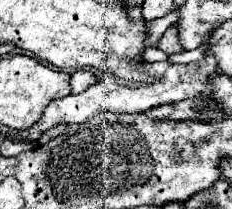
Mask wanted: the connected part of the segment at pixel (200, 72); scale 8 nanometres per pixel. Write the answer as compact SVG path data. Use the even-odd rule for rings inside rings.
M210 57L210 59L204 59L204 61L200 59L196 63L190 63L190 65L152 63L152 65L142 65L142 69L148 71L150 75L154 75L154 77L160 77L160 79L154 81L154 83L146 83L142 87L128 87L128 85L116 81L114 77L104 75L104 77L96 79L96 83L90 85L80 95L68 95L68 97L62 97L58 101L50 101L50 105L44 109L42 117L30 129L16 131L16 139L18 141L38 141L38 137L44 131L48 131L48 129L52 129L60 123L86 123L102 111L110 111L110 113L134 113L134 111L138 113L140 111L140 113L144 113L150 107L156 107L156 105L162 105L162 103L176 103L176 101L196 97L196 95L208 91L208 79L216 73L216 61Z

